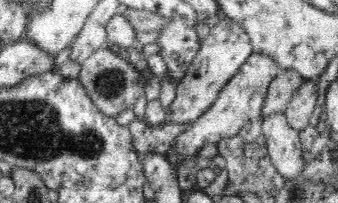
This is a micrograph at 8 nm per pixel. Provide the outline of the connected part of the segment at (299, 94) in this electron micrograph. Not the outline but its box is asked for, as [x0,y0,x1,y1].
[284,80,318,130]

